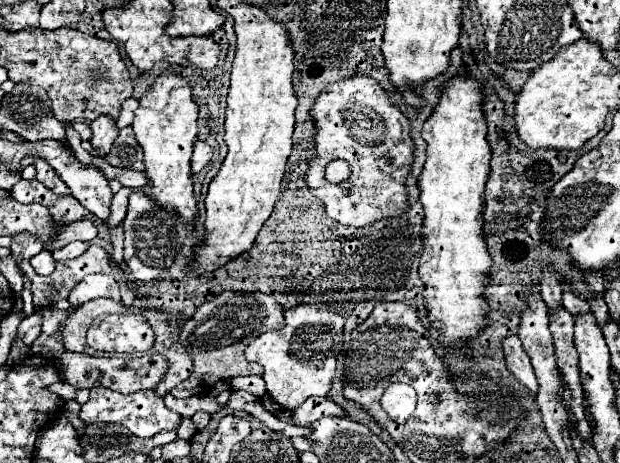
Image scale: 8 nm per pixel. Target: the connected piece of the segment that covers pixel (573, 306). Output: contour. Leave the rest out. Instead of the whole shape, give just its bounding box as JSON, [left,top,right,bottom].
[562,287,590,317]

